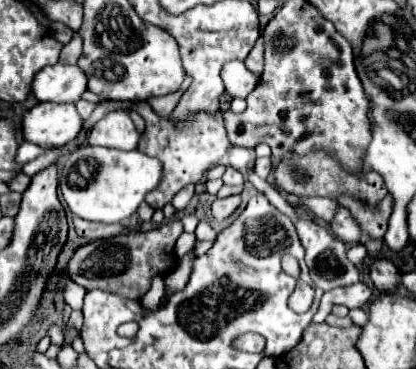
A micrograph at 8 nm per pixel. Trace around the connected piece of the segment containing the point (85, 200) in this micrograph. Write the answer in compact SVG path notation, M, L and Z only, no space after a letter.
M83 144L63 162L59 174L59 190L75 216L91 222L121 224L137 212L147 194L159 186L161 178L163 164L139 150L123 152L115 148Z

